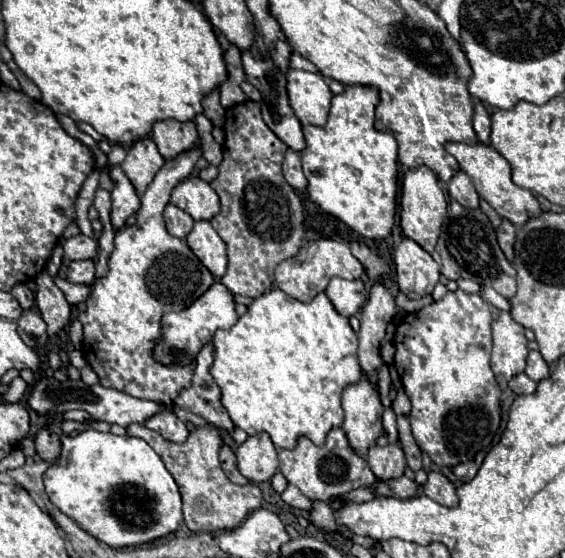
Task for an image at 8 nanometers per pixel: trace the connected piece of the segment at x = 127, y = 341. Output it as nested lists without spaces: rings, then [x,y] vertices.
[[[194,148],[164,162],[142,194],[136,224],[124,226],[116,234],[114,252],[108,260],[108,274],[94,280],[94,290],[86,300],[86,312],[78,316],[84,326],[82,354],[98,374],[100,384],[134,398],[170,404],[178,392],[192,382],[194,362],[184,368],[162,366],[152,358],[152,348],[160,338],[162,314],[190,306],[214,284],[208,268],[194,256],[184,240],[168,234],[162,218],[174,186],[190,176],[200,156],[202,148]]]

